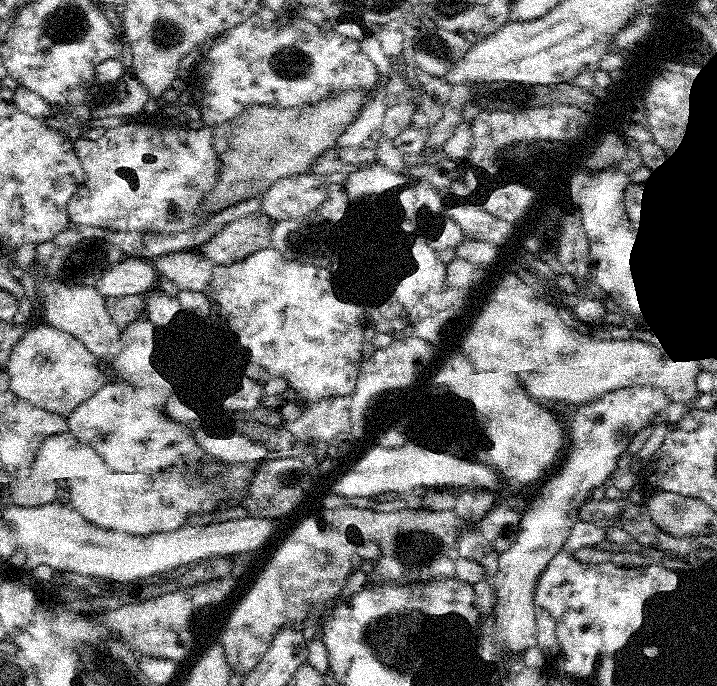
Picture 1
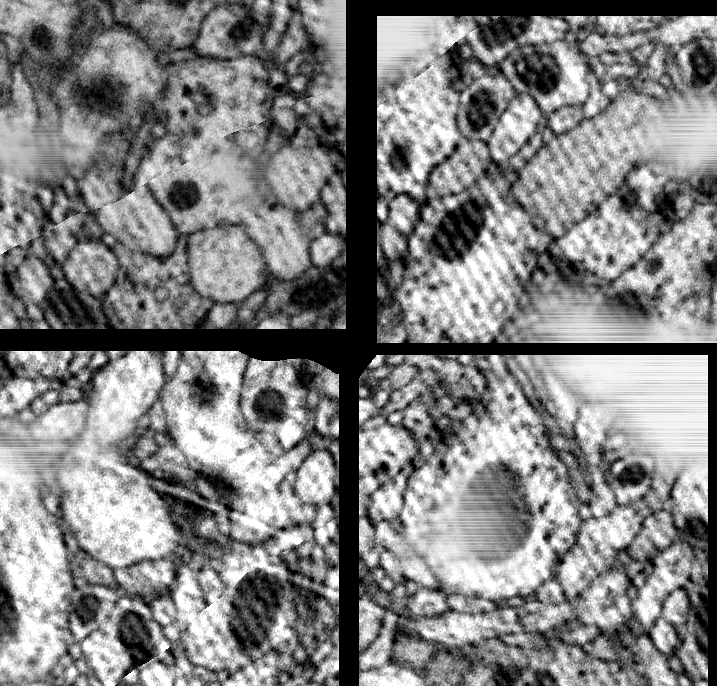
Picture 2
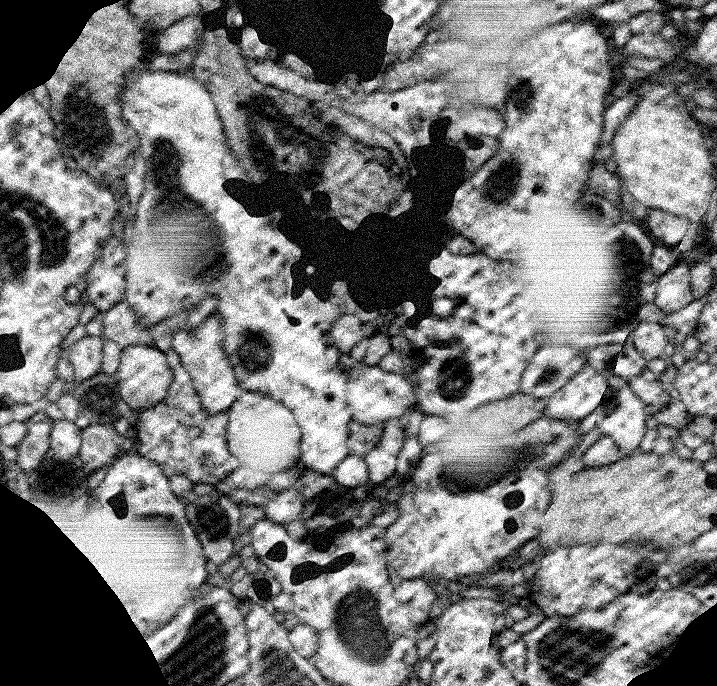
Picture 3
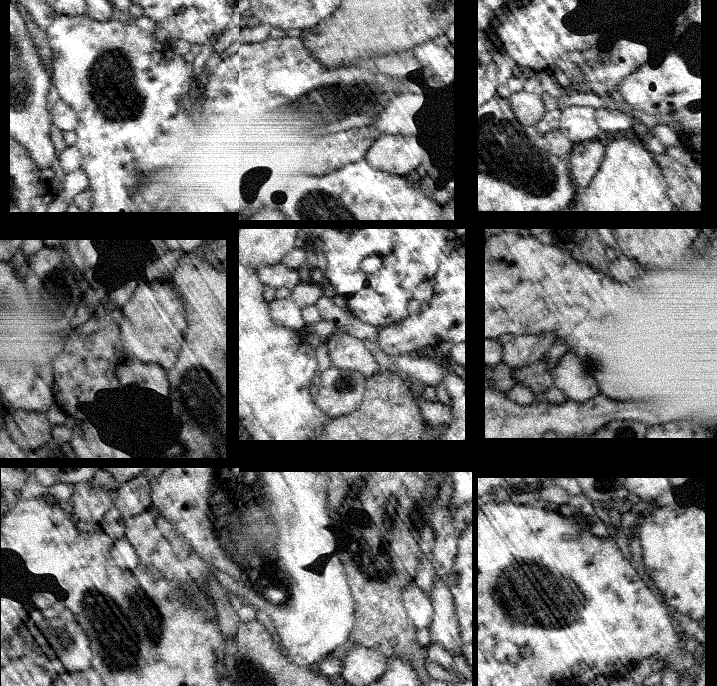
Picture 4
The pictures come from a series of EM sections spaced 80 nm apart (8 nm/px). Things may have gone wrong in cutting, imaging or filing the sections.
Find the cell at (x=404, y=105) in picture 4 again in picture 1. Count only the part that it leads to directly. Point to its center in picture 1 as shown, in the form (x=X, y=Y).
(x=291, y=198)

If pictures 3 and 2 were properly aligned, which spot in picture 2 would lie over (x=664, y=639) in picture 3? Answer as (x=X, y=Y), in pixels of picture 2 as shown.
(x=705, y=259)

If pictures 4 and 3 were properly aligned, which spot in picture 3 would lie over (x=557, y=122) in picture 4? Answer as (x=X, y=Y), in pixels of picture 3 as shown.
(x=663, y=308)

